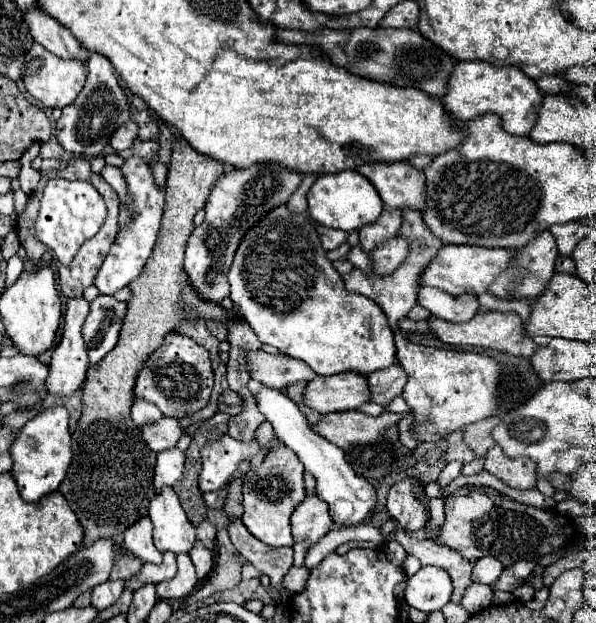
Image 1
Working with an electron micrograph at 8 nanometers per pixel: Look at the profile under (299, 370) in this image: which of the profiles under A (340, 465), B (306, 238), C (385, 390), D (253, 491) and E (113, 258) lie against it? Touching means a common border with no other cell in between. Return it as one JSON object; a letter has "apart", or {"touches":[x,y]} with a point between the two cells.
{"A":{"touches":[265,384]},"B":{"touches":[302,360]},"C":"apart","D":"apart","E":"apart"}

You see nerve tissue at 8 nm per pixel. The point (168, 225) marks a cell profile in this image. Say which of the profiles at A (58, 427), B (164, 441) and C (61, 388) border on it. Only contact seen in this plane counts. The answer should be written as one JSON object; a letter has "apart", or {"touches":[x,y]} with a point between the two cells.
{"A":{"touches":[71,461]},"B":{"touches":[145,441]},"C":{"touches":[85,378]}}

